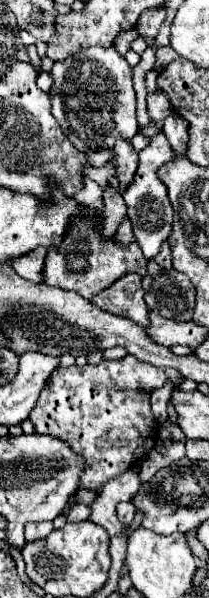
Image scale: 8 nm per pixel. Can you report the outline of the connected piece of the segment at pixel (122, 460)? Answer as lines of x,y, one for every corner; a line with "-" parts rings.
133,356
123,360
101,360
91,366
57,368
41,390
29,418
35,434
47,434
67,442
85,460
79,488
99,490
105,482
123,474
129,466
143,460
155,446
157,422
151,412
149,392
173,382
179,386
183,376
171,368
143,364

